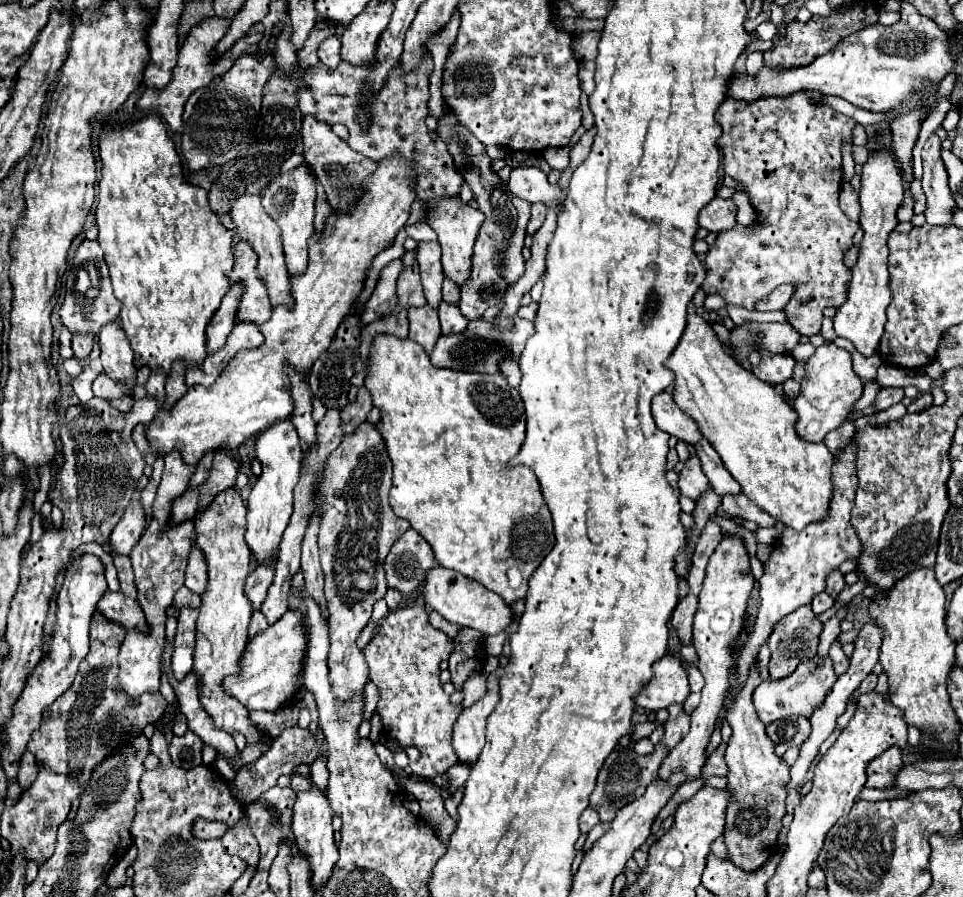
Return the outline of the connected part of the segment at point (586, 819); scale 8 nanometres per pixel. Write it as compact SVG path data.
M588 807L588 809L582 813L582 817L580 817L580 831L582 831L582 833L588 833L598 821L600 821L600 819L598 819L596 809L594 809L594 807Z

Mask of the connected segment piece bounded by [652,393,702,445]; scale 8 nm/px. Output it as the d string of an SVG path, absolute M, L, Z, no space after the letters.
M660 393L652 399L652 415L654 415L656 425L662 431L666 431L678 439L684 439L690 445L694 445L702 439L702 433L696 427L696 423L678 409L678 405L674 403L670 393Z

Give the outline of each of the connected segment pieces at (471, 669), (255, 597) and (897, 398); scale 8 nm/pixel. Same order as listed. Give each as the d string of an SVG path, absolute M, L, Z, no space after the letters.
M462 629L454 641L454 653L450 655L450 673L452 673L452 683L456 689L462 689L464 681L474 675L482 673L484 667L484 635L476 635L476 631Z
M256 567L244 585L244 593L252 605L254 611L258 611L266 599L266 591L272 585L272 577L274 577L274 567Z
M886 387L886 389L882 389L880 393L878 393L878 397L876 397L876 407L882 411L882 409L888 409L888 407L892 407L892 405L896 405L896 403L900 403L904 399L904 389L896 389L896 387Z

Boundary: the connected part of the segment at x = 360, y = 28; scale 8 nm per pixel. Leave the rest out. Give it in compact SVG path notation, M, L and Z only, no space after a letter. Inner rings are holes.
M392 3L380 7L368 7L360 13L342 35L342 61L354 65L370 65L376 51L376 39L380 39L388 19L392 15Z

